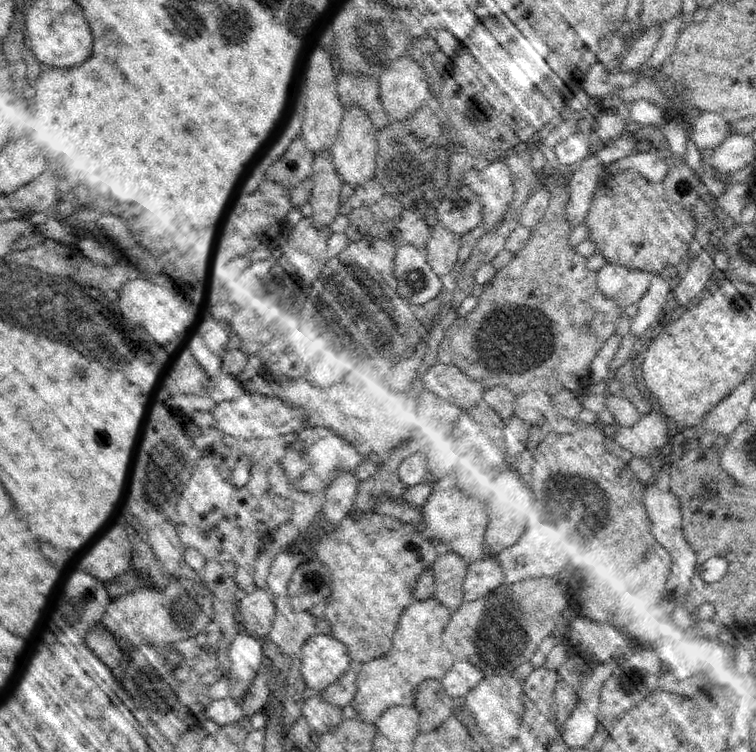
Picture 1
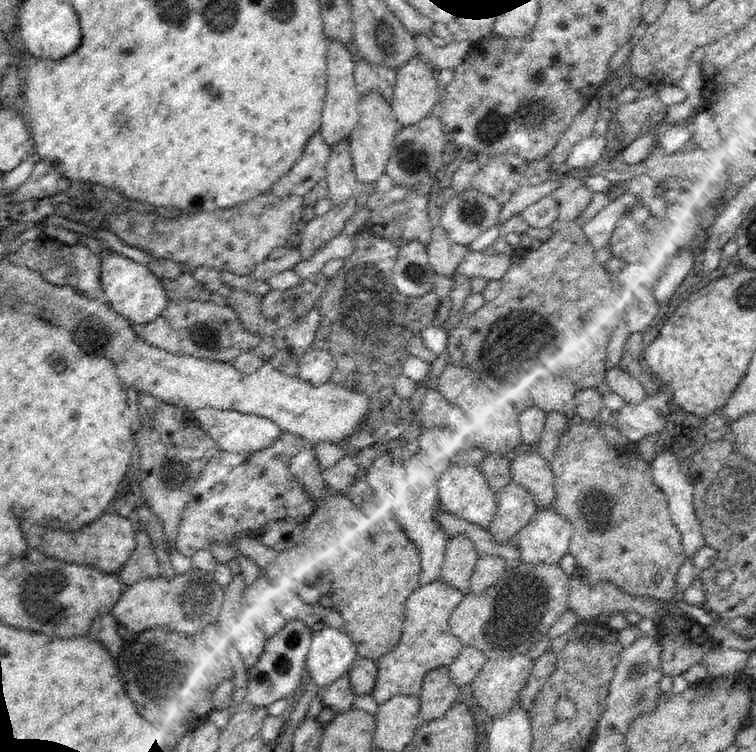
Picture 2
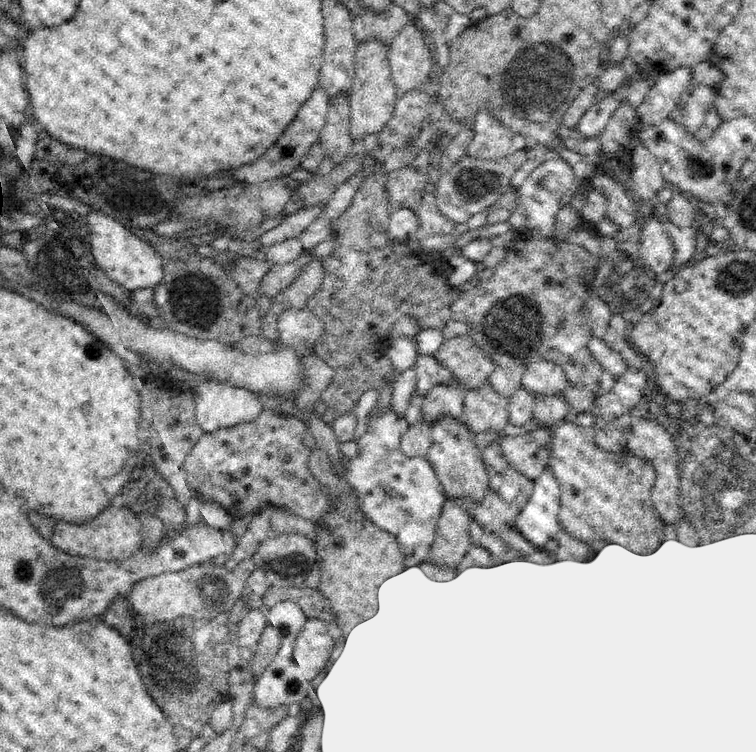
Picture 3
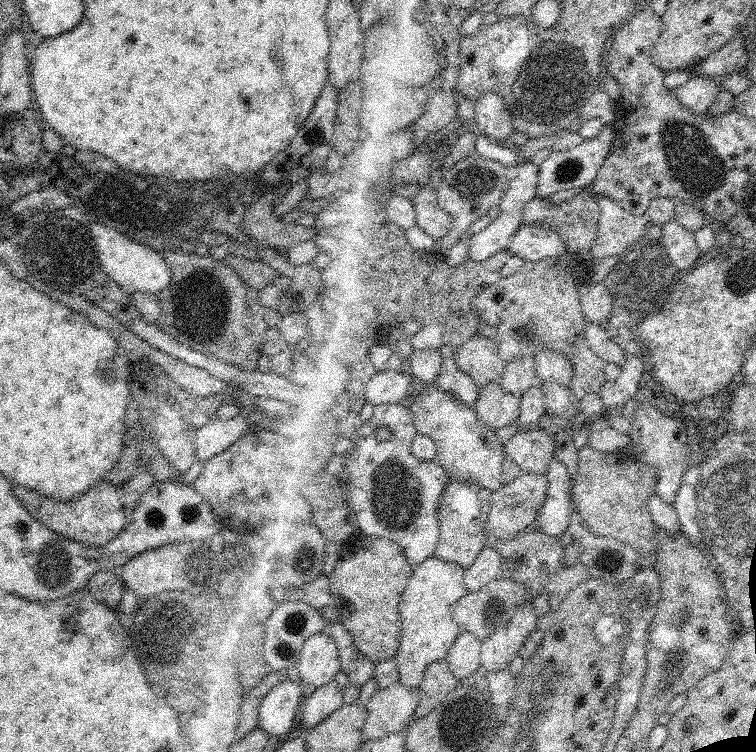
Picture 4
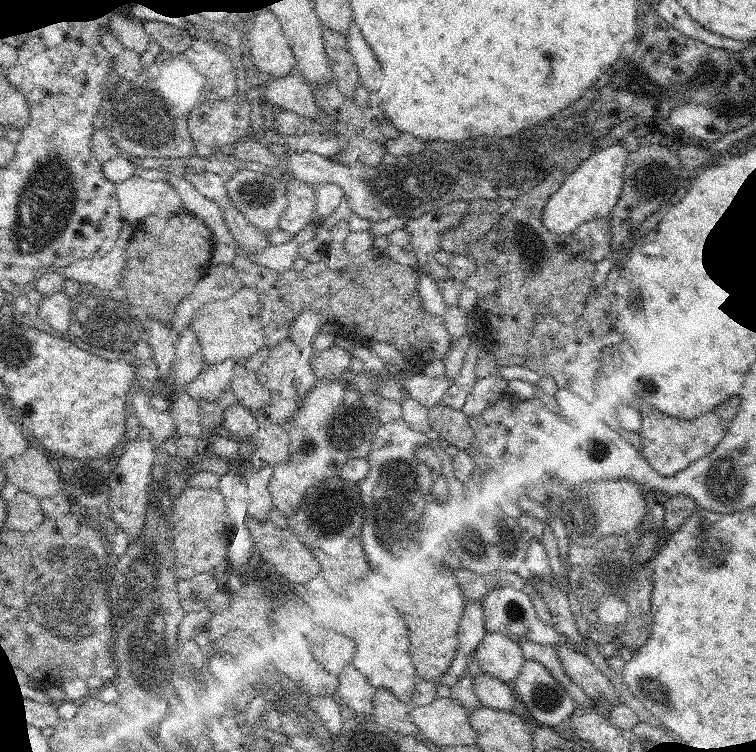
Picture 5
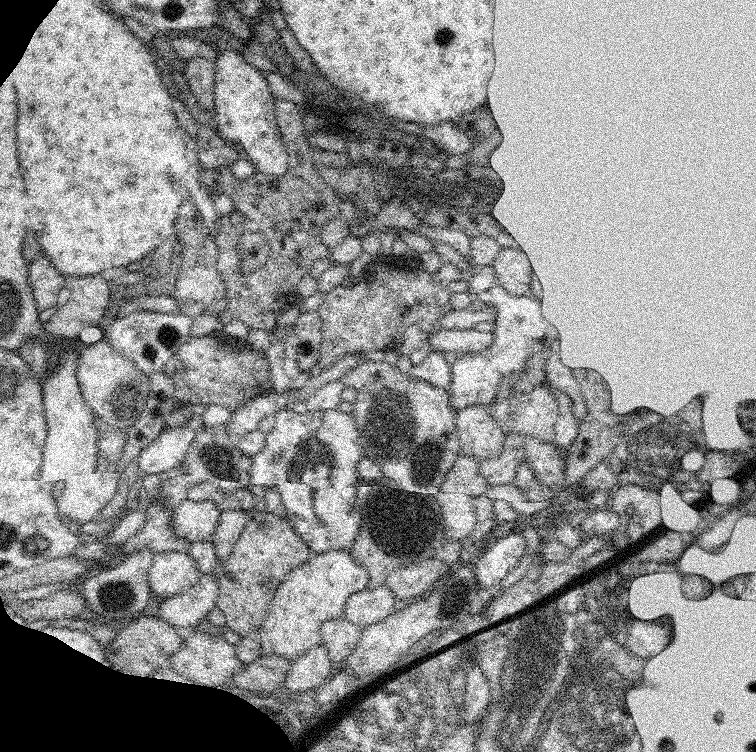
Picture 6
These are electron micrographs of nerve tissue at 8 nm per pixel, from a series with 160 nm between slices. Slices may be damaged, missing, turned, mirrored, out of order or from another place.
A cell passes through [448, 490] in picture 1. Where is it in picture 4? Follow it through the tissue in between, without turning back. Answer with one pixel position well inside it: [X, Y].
[469, 452]

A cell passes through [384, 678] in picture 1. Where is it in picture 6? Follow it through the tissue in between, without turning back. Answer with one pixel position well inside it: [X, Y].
[304, 601]

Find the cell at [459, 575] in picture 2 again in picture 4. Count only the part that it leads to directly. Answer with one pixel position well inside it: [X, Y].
[463, 511]

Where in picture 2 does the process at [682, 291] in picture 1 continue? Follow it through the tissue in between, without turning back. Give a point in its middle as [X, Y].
[748, 197]

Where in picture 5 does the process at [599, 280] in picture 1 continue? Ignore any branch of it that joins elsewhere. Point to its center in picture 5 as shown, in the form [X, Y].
[54, 309]

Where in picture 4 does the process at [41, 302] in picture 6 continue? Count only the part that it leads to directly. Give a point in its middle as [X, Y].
[98, 519]

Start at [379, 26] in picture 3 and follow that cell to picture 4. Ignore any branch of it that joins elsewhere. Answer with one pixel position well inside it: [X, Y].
[384, 1]

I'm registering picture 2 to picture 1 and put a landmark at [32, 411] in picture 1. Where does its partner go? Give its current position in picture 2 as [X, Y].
[13, 408]

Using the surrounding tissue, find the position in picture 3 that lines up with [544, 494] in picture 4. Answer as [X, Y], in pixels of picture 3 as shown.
[534, 487]

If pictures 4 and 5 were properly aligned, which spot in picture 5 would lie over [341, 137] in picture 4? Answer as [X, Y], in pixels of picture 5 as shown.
[362, 110]

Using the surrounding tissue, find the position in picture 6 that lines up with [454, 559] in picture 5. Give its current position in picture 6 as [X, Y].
[252, 502]

